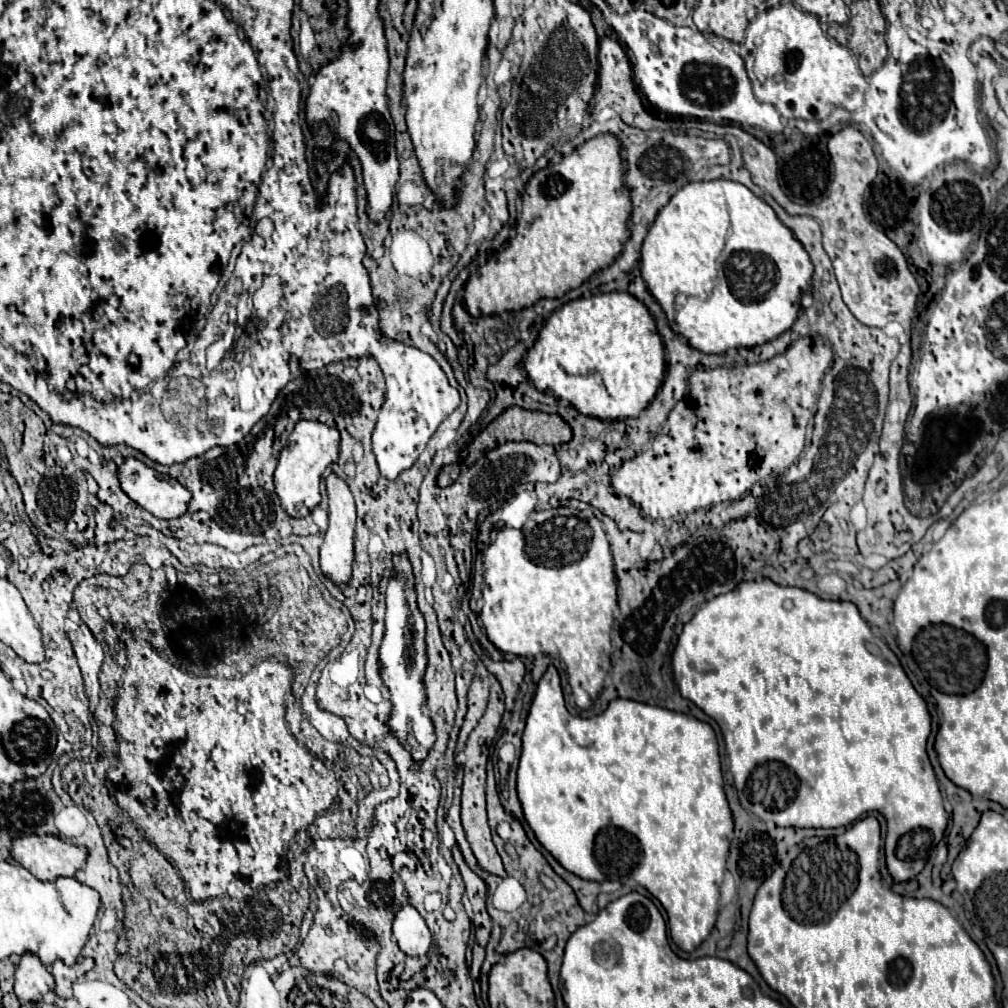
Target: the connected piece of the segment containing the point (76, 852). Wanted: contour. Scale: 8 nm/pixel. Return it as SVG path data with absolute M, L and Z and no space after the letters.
M27 835L13 839L13 859L39 881L73 877L87 859L87 849L67 843L55 835Z

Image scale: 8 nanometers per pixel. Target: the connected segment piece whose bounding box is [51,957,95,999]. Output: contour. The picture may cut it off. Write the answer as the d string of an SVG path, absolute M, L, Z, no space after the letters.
M90 957L84 958L81 962L72 966L65 965L63 961L55 961L51 965L51 973L55 977L55 993L63 999L73 997L73 991L71 991L73 981L91 970L94 965L95 962Z

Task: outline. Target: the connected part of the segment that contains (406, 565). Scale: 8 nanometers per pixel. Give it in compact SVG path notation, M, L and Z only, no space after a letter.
M407 553L393 555L393 577L387 585L387 615L385 615L385 637L379 647L379 675L383 685L391 695L391 713L385 721L389 735L397 737L397 741L411 753L415 763L423 763L429 749L435 743L435 729L431 717L425 711L425 685L423 675L427 667L425 655L425 619L417 605L415 593L415 575L411 569L411 561Z

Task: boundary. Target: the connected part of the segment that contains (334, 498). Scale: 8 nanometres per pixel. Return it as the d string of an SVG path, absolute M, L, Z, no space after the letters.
M335 473L327 477L329 495L329 527L325 531L325 541L321 545L321 571L337 585L345 585L351 577L353 563L353 531L355 531L355 501L349 485Z

